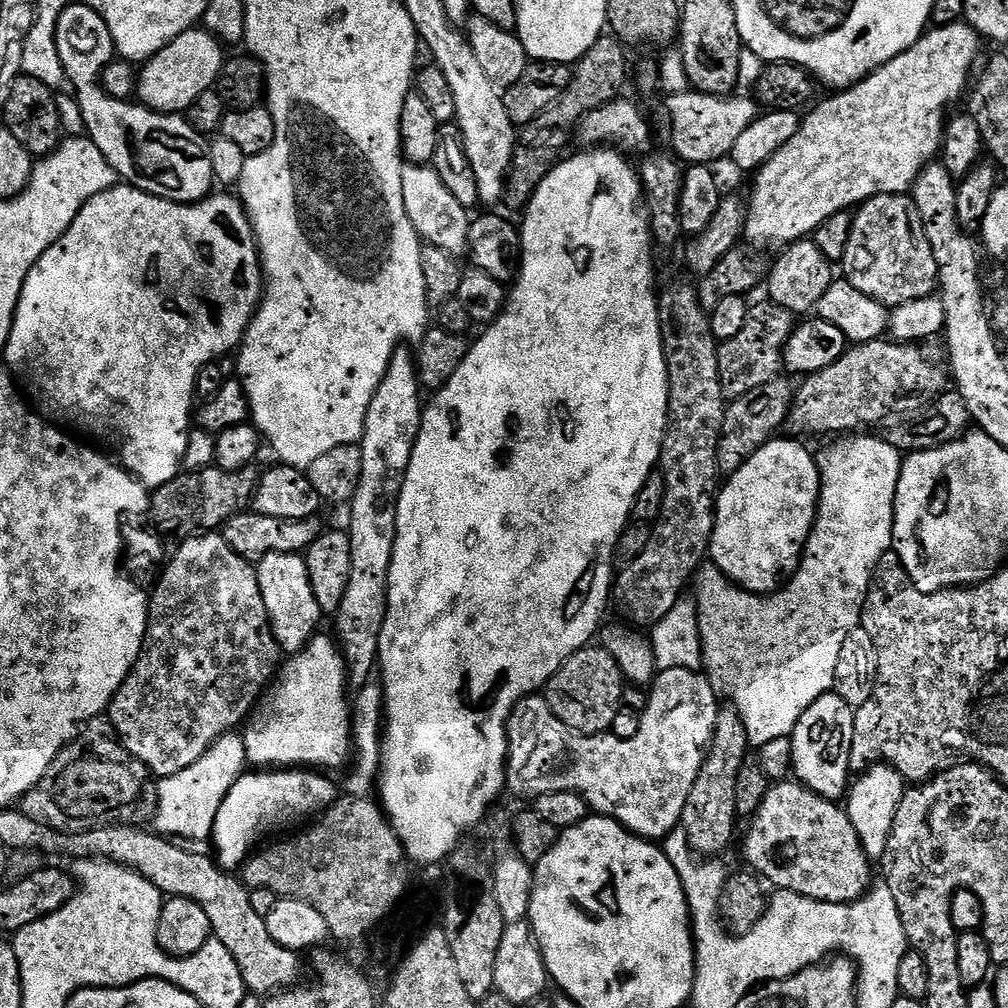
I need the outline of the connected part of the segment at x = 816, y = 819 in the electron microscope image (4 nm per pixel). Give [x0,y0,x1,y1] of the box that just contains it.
[744,782,874,904]

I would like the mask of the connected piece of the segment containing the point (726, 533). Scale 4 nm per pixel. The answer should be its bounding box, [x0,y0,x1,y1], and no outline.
[710,438,820,594]

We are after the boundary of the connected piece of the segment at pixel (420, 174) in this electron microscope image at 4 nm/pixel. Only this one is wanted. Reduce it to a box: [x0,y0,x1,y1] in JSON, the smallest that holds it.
[402,164,469,254]

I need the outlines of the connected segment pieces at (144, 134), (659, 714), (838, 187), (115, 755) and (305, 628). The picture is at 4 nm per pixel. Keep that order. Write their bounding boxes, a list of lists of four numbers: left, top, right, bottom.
[[56,2,214,204],[507,668,721,842],[743,22,982,249],[18,718,158,834],[255,552,322,654]]

